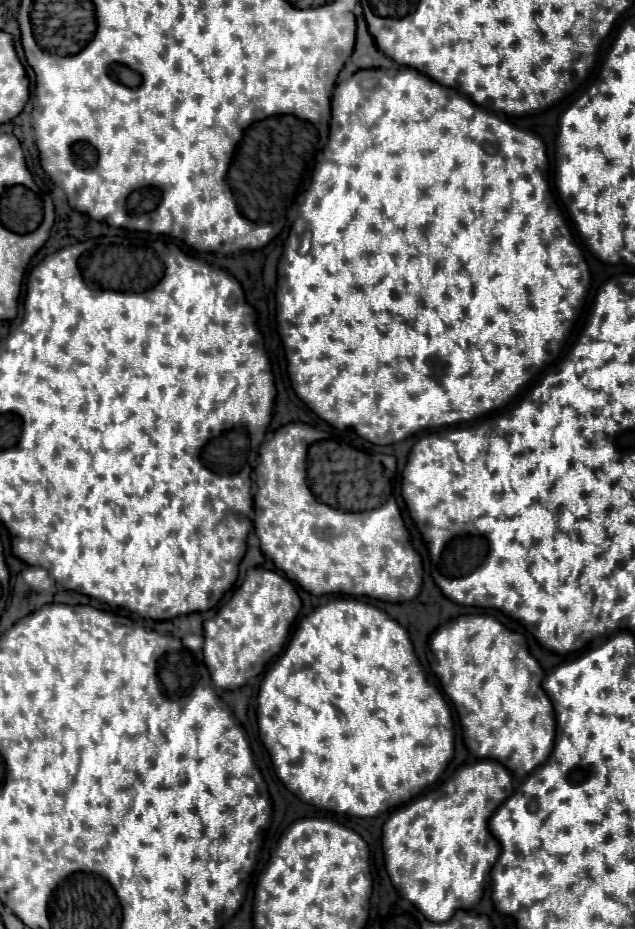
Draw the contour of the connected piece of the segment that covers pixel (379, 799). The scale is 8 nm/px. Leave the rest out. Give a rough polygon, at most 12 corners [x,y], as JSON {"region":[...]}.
{"region":[[353,597],[259,688],[277,776],[359,818],[453,756],[407,630]]}

